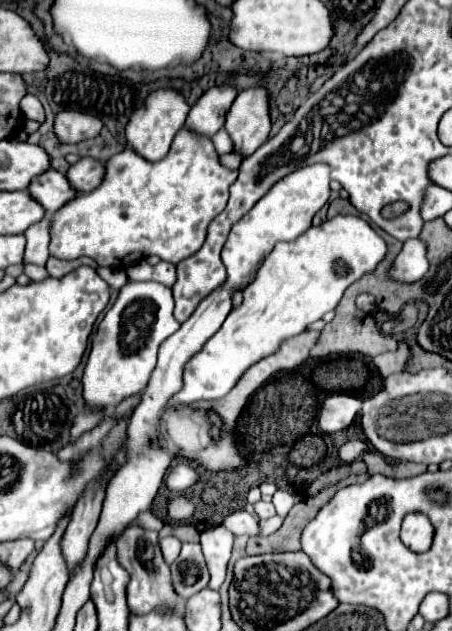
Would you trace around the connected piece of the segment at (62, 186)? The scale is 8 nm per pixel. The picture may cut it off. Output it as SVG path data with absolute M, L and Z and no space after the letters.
M49 169L47 173L39 175L29 185L29 193L47 209L47 213L55 213L57 209L61 209L65 203L69 203L79 195L69 185L69 179L65 177L65 173L59 173L55 169Z

